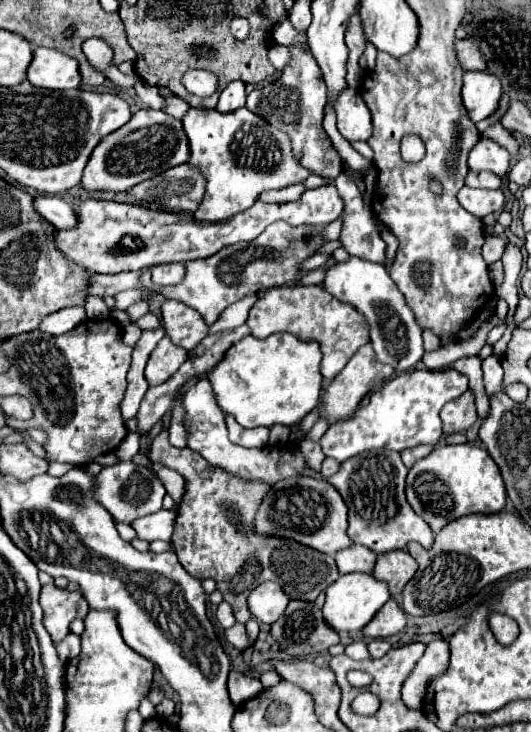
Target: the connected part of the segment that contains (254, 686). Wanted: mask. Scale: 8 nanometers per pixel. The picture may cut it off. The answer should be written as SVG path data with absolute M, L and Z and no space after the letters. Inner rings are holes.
M235 670L229 672L227 688L229 688L229 698L231 698L231 702L235 706L243 704L245 700L257 696L263 690L263 686L261 686L261 682L257 678L251 678L247 674L239 674Z

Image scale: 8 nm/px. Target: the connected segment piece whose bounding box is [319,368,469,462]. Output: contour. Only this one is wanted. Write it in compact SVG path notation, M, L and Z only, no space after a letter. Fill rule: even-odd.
M453 368L449 370L407 370L395 378L391 378L389 382L385 382L381 388L377 388L367 406L361 406L349 420L337 422L333 424L325 436L321 438L321 448L325 456L335 458L337 462L343 462L351 456L357 456L365 450L373 450L373 448L389 448L389 450L405 450L405 448L413 448L417 444L437 444L441 434L443 434L443 422L439 418L441 408L449 402L459 398L465 390L467 390L469 378Z

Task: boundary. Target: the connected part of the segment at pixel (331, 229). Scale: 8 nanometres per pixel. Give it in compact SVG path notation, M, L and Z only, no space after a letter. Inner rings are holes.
M341 218L333 221L322 231L324 241L338 240L342 228L343 222Z

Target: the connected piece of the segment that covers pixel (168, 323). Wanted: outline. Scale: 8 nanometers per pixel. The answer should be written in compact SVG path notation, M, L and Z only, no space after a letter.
M165 300L161 304L161 322L169 340L185 350L195 348L207 336L207 324L203 318L177 300Z

